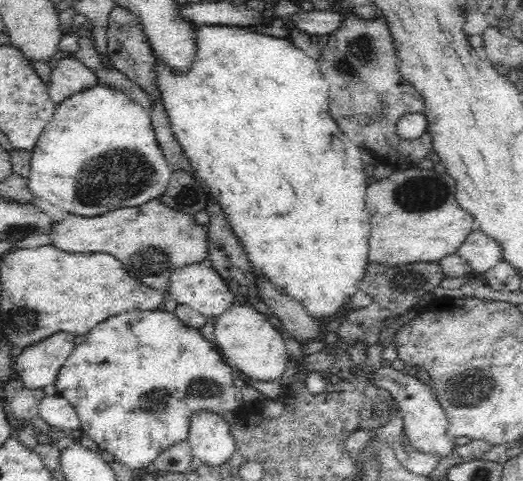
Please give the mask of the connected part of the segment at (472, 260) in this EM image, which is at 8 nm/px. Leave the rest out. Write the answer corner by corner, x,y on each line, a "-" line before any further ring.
479,229
467,236
456,253
477,273
485,273
502,261
501,246

